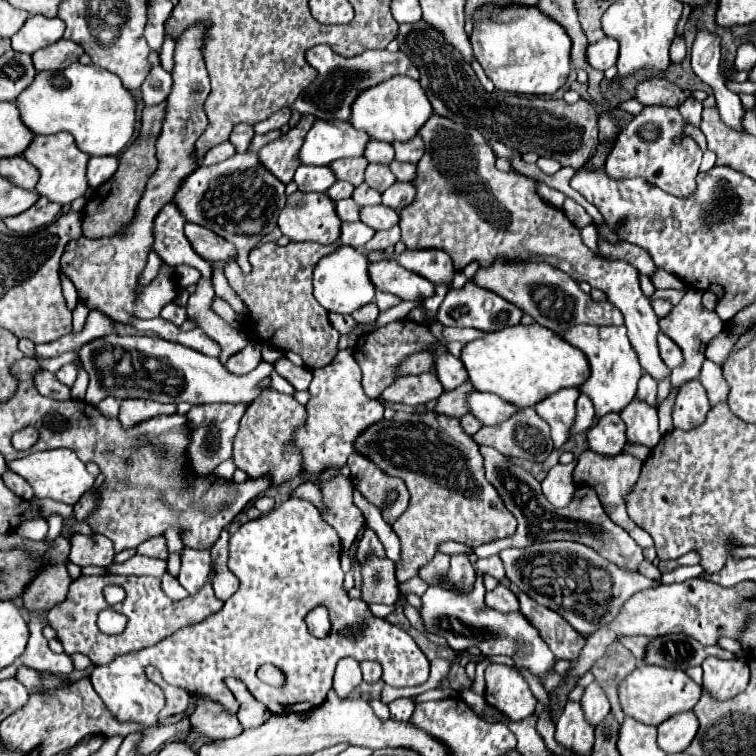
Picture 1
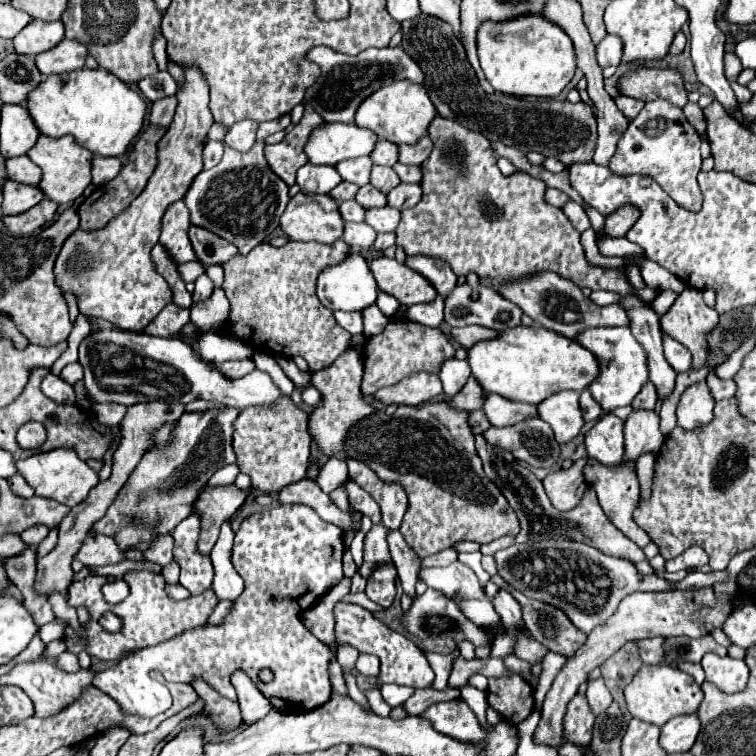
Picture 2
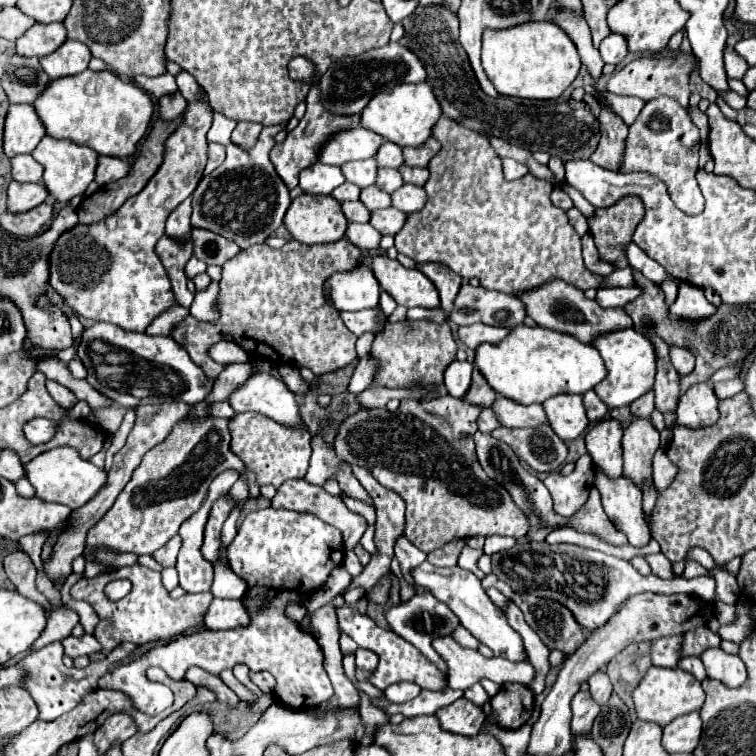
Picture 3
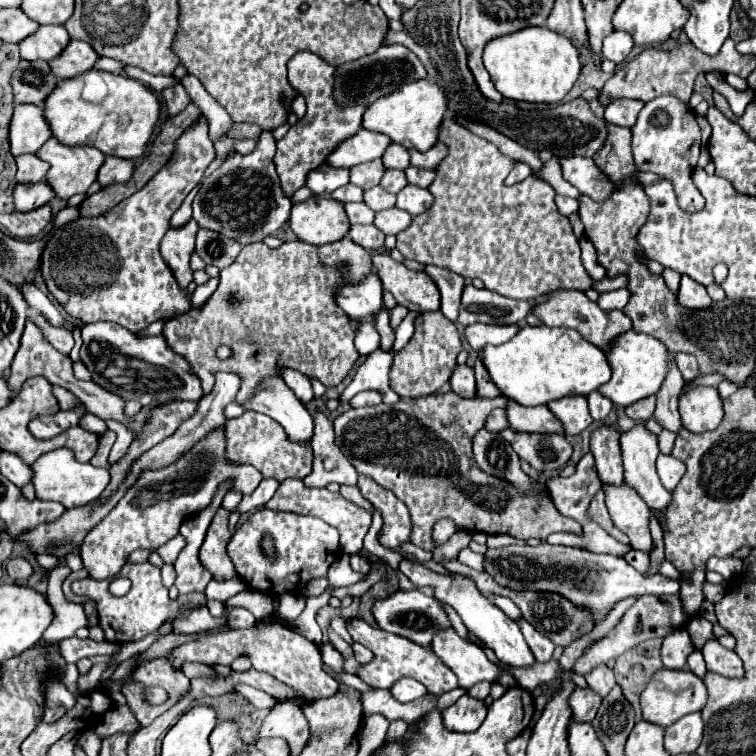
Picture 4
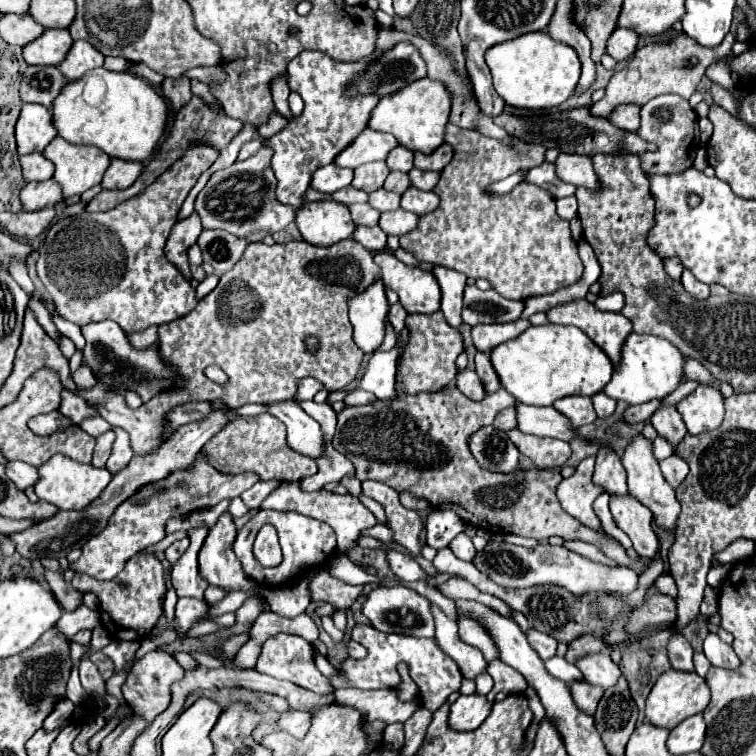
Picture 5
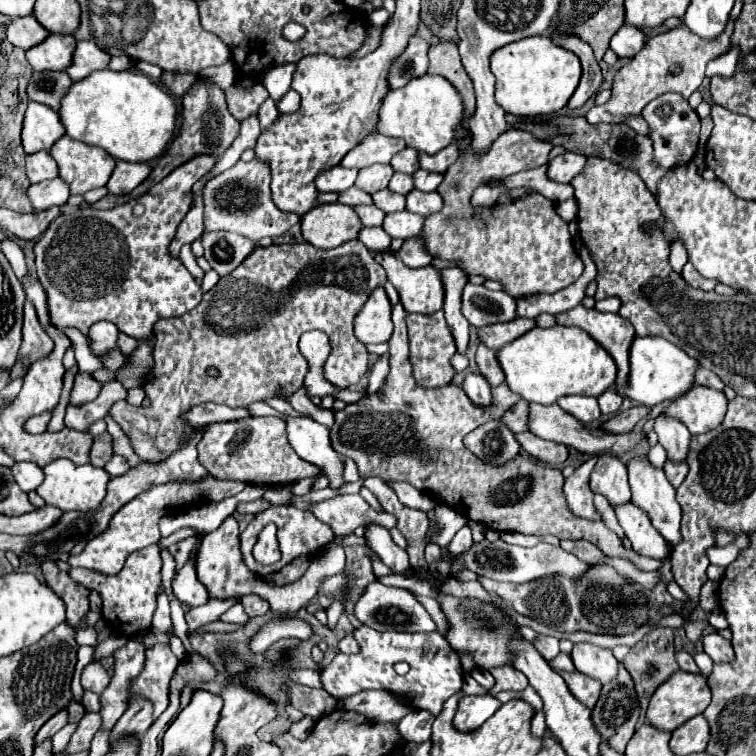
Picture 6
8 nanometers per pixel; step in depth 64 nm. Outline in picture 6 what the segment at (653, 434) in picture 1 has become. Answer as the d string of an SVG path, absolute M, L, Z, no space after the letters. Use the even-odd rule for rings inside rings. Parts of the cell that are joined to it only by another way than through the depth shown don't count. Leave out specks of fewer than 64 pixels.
M634 458L628 462L628 476L630 476L630 490L632 490L632 502L642 508L652 526L672 544L676 546L680 542L680 504L676 502L676 490L666 480L664 470L652 468L646 458Z

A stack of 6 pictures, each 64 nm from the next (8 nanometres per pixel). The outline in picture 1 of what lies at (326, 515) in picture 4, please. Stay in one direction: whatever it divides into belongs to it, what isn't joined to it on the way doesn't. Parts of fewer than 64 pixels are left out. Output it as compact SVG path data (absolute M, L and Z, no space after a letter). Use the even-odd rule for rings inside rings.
M302 482L300 486L296 486L296 488L292 490L290 496L294 496L294 498L302 498L302 500L308 500L308 502L312 502L318 510L322 510L322 512L326 510L324 500L322 500L322 492L320 492L320 488L318 488L316 484Z

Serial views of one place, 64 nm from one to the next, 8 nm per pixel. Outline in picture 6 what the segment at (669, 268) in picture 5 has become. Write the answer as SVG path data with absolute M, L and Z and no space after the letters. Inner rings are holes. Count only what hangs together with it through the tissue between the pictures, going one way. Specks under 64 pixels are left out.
M674 240L672 242L672 252L670 252L670 264L672 264L672 268L676 270L676 272L680 272L682 270L682 266L688 262L688 250L686 250L686 246L684 246L684 242L682 240Z

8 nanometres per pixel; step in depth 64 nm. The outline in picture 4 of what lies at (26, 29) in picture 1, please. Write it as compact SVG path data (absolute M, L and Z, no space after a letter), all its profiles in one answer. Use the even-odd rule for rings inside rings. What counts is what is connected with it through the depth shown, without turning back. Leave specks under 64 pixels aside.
M40 26L38 32L20 42L20 54L24 60L44 60L60 56L60 52L70 44L70 36L64 26Z

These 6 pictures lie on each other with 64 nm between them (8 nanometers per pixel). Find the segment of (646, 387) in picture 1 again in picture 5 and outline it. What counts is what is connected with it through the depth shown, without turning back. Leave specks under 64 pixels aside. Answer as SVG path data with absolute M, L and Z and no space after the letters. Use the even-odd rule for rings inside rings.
M652 400L652 402L646 402L646 404L638 404L638 406L628 406L626 412L622 414L622 422L626 422L626 424L644 422L656 412L658 406L660 406L660 400Z

